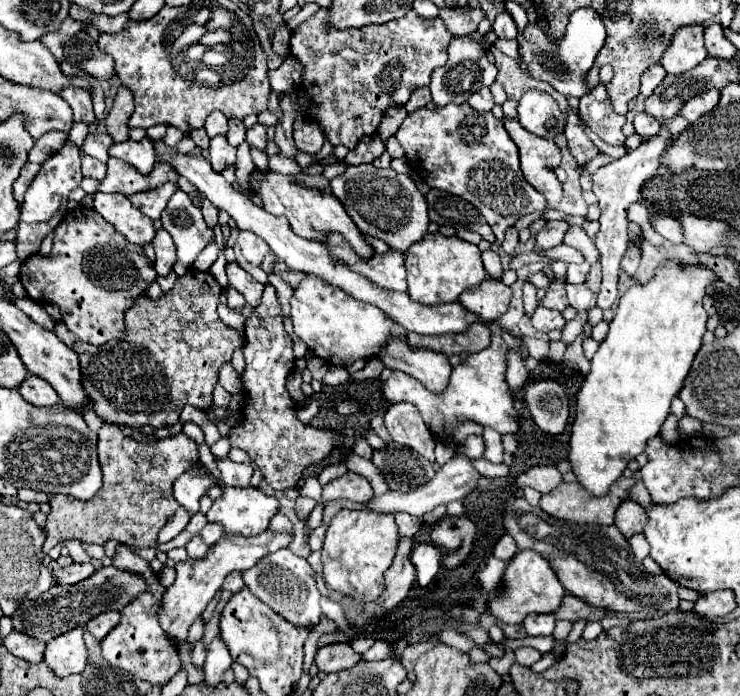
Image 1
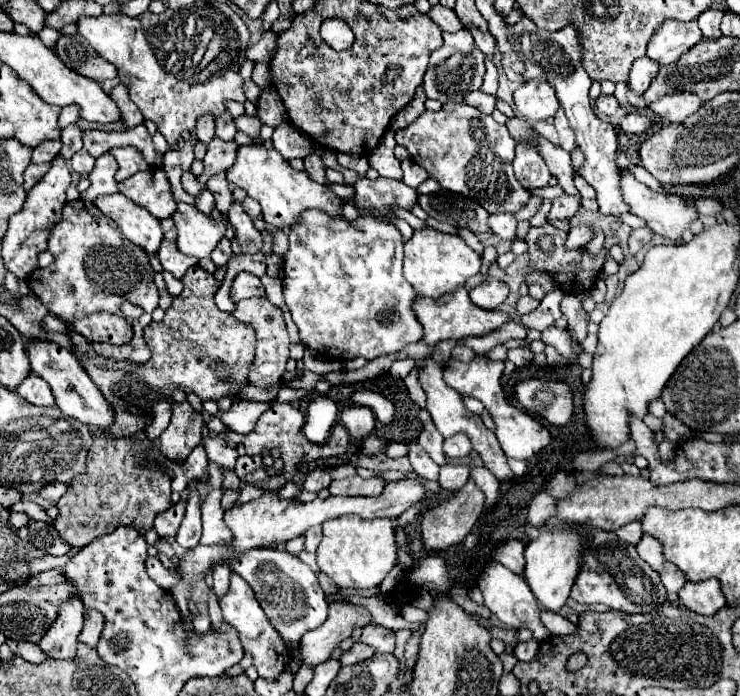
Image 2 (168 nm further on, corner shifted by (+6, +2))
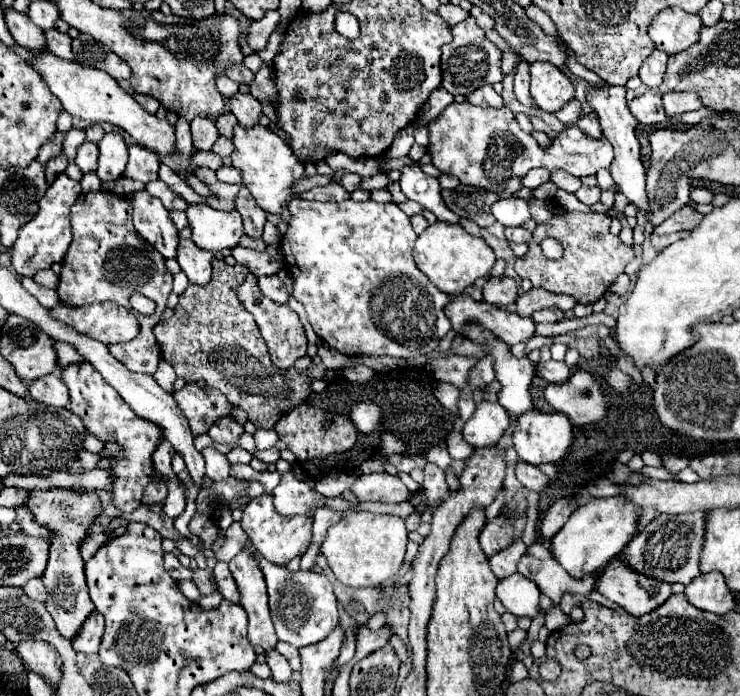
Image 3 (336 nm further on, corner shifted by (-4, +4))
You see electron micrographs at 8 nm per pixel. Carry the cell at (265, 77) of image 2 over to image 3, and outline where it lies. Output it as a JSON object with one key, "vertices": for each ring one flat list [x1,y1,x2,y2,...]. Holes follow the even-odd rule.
{"vertices":[[278,10,266,12,262,20,254,20,252,26,250,26,250,32,248,32,248,46,250,46,254,52,264,50,266,44,268,44,270,34,276,30,278,22,280,22,280,12,278,12]]}

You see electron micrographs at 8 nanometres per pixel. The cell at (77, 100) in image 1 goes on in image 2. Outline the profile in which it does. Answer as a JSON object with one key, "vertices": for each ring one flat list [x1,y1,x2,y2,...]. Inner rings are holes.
{"vertices":[[66,106,66,108,62,108,62,112,60,112,60,118,58,118,58,128,66,128,66,126,70,126,70,124,76,124,76,120,78,120,80,116,78,116,78,106]]}

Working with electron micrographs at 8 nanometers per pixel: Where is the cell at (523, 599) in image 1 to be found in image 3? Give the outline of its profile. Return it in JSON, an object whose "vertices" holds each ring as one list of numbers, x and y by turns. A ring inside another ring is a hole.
{"vertices":[[620,496,596,498,572,512,562,530,550,540,550,554,572,578,596,574,628,544,628,540,636,532,636,520,636,508,628,500]]}

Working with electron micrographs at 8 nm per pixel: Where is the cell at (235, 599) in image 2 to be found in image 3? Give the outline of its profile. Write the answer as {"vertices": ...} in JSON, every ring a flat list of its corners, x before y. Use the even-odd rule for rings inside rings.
{"vertices":[[242,550,236,558,232,558,228,566,240,590,240,606,246,610,250,620,248,640,252,644,260,644,266,652,274,650,278,636,270,620,266,584,256,560,252,560,252,556,248,556,248,552]]}

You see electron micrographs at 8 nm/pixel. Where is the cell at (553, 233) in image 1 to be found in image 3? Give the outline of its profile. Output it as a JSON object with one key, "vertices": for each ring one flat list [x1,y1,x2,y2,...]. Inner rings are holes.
{"vertices":[[582,186,574,196,576,196,580,202,592,206,592,204,596,204,596,202,600,200,600,188,598,188,598,186,596,186,596,188,586,188,586,186]]}

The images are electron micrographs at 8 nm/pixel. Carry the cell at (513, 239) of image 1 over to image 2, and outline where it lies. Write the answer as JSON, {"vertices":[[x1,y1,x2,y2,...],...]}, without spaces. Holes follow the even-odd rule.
{"vertices":[[490,214,488,224,494,234,498,234,502,240,514,240,516,238,516,218,514,214]]}

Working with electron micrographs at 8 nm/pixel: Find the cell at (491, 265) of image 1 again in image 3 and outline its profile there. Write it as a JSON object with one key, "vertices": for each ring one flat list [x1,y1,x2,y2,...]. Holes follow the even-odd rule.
{"vertices":[[418,162,404,166,400,170,400,186,402,192,406,194,408,200,414,200,418,204,422,204,426,210,430,210,440,222,448,222,448,224,460,224,460,216,456,216,454,212,450,212,440,196,440,184,438,178,426,176,420,168]]}

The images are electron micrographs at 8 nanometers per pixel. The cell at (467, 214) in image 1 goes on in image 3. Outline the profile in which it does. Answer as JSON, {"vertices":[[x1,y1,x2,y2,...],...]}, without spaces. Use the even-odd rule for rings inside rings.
{"vertices":[[458,186,454,190,442,190,444,204,458,214,460,218,474,220,480,228,488,228,496,222,490,208,500,198,494,192,484,192,482,188,472,186]]}

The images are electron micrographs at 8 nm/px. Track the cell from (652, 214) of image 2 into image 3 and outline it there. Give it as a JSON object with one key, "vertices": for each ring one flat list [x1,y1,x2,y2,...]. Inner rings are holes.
{"vertices":[[612,86,612,88,590,92,588,102,600,118,606,140,614,146,614,160,612,160,610,172,612,172,614,182,618,184,618,190,628,198,630,204,634,204,638,210,642,210,642,212,646,212,646,216,650,216,650,200,646,194,646,170,640,160,640,144,634,136,636,120,632,120,630,112,628,112,624,94,626,94,626,86]]}

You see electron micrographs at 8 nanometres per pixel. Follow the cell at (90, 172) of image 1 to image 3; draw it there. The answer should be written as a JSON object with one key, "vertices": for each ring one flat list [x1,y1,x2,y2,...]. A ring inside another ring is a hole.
{"vertices":[[84,142,78,148,78,156,76,156,76,164,82,172,92,172,98,168,98,146,92,142]]}

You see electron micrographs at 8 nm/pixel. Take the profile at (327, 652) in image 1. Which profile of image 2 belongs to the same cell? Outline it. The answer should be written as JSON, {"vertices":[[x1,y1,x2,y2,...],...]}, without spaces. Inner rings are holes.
{"vertices":[[356,642,348,652,344,652,340,656,340,662,342,664,358,664,362,660,368,660,370,656,374,656,374,648,364,644,364,642]]}

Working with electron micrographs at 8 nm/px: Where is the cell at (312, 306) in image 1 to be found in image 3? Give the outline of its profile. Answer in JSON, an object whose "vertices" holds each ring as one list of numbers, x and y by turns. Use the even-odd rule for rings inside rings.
{"vertices":[[296,198,292,200,292,204,288,204,288,210,292,214,290,224,288,224,288,232,282,236,282,250,284,250,284,258,286,258,286,268,290,270,290,274,294,274,294,298,300,300,308,312,308,320,314,328,314,332,318,334,320,340,324,340,330,348,342,352,342,354,376,354,376,356,394,356,394,358,412,358,418,354,430,354,440,338,450,330,448,318,444,316,444,304,448,304,450,296,440,292,414,264,412,260,412,250,414,250,414,240,416,234,412,230,410,218,394,204,378,204,378,202,354,202,354,200,346,200,346,202,316,202,316,200,304,200,304,198]]}

